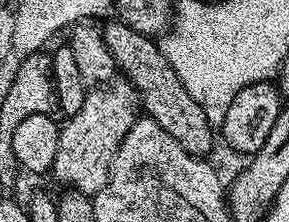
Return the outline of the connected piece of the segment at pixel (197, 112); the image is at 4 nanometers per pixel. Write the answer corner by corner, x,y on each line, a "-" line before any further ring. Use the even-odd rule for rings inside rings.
117,18
107,19
100,29
121,75
130,81
130,85
137,92
139,105
145,115
152,117
156,124
175,138
188,153
203,158
211,155
214,136
216,140
215,127
208,122
208,116
204,110
185,89
161,47
151,37
132,30
132,26
123,24

